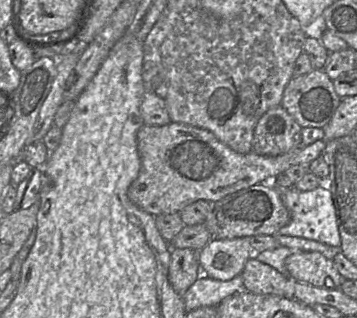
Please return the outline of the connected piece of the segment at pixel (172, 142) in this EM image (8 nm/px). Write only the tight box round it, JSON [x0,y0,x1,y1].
[127,121,327,217]

